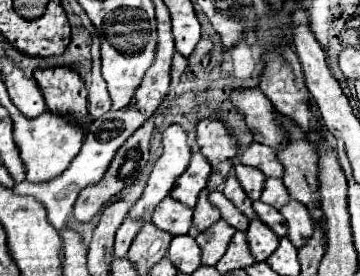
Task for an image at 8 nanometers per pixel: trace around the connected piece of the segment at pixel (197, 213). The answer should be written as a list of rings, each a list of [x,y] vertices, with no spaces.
[[[204,189],[198,197],[198,203],[194,207],[194,221],[190,227],[192,237],[196,237],[198,233],[202,233],[204,229],[208,229],[212,223],[216,223],[220,219],[220,211],[214,209],[214,205],[208,201],[208,189]]]

